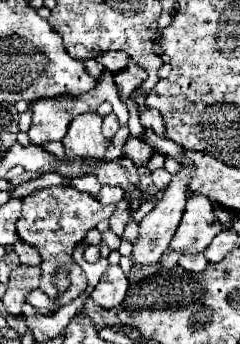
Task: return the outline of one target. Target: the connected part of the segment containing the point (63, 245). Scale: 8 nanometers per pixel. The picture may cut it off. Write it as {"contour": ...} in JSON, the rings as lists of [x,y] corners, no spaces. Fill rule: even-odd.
{"contour":[[[52,186],[52,188],[44,188],[44,190],[36,190],[30,196],[24,198],[22,204],[22,214],[16,222],[18,226],[18,236],[30,244],[36,246],[40,256],[42,256],[42,276],[40,276],[40,288],[52,298],[56,300],[56,306],[52,308],[52,312],[60,310],[62,306],[70,304],[74,298],[78,298],[84,290],[86,290],[86,276],[82,272],[82,268],[74,260],[72,260],[72,252],[74,248],[84,240],[86,232],[96,228],[96,224],[104,218],[110,218],[112,212],[116,210],[114,204],[104,206],[100,204],[94,196],[86,194],[86,192],[78,192],[72,186]],[[56,268],[68,268],[70,278],[72,278],[72,286],[66,294],[60,294],[56,290],[56,286],[52,284],[52,274]]]}

